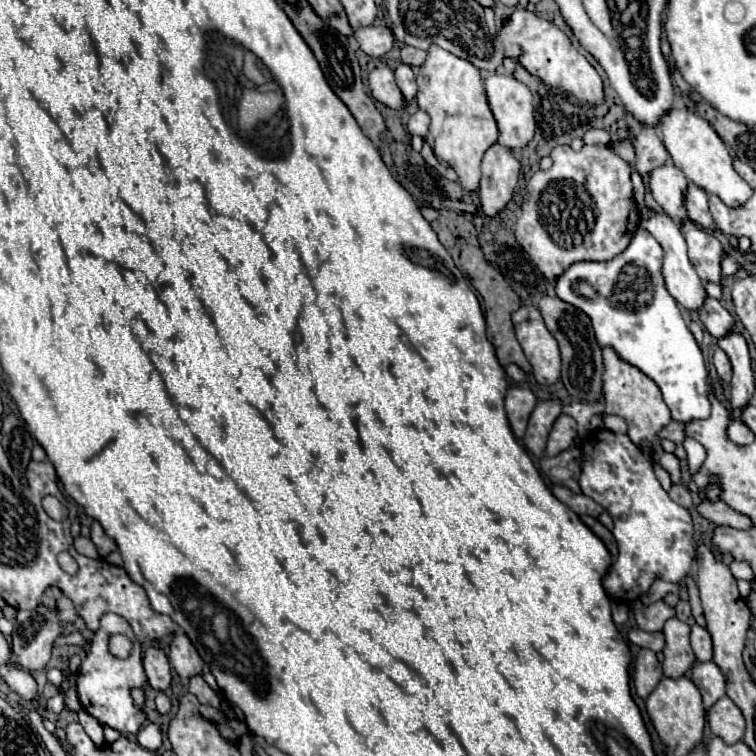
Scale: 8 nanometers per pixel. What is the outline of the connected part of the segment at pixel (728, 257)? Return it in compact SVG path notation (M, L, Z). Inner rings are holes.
M724 253L724 257L722 257L722 275L724 277L732 277L732 275L738 273L738 269L740 269L740 265L734 259L734 255L732 253Z

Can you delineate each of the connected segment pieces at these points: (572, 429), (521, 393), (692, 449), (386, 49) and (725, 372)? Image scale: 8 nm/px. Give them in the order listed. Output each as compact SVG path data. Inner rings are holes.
M560 415L550 431L546 455L558 455L560 451L568 449L576 437L576 421L570 415Z
M510 387L506 395L506 415L516 439L524 437L528 417L536 405L536 397L526 387Z
M686 437L684 443L685 451L687 452L688 463L703 463L706 458L706 450L695 439Z
M370 25L366 29L360 29L354 33L364 53L370 57L382 57L392 51L394 45L394 33L388 25Z
M722 349L714 351L714 367L716 367L720 379L724 383L730 383L730 379L732 379L732 365L730 365L730 361L728 361L728 357L726 357L726 353Z

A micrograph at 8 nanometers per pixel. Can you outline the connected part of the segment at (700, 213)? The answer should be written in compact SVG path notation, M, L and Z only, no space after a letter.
M694 183L688 185L686 211L688 211L688 217L696 225L700 225L704 229L714 229L714 221L712 221L710 211L708 211L708 193L702 187L694 185Z

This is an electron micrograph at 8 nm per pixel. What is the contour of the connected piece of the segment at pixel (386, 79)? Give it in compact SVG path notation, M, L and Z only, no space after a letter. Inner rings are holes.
M380 65L374 71L370 71L370 91L376 101L380 101L382 105L386 105L394 111L400 111L406 107L404 95L398 89L398 85L394 81L394 73L388 65Z

